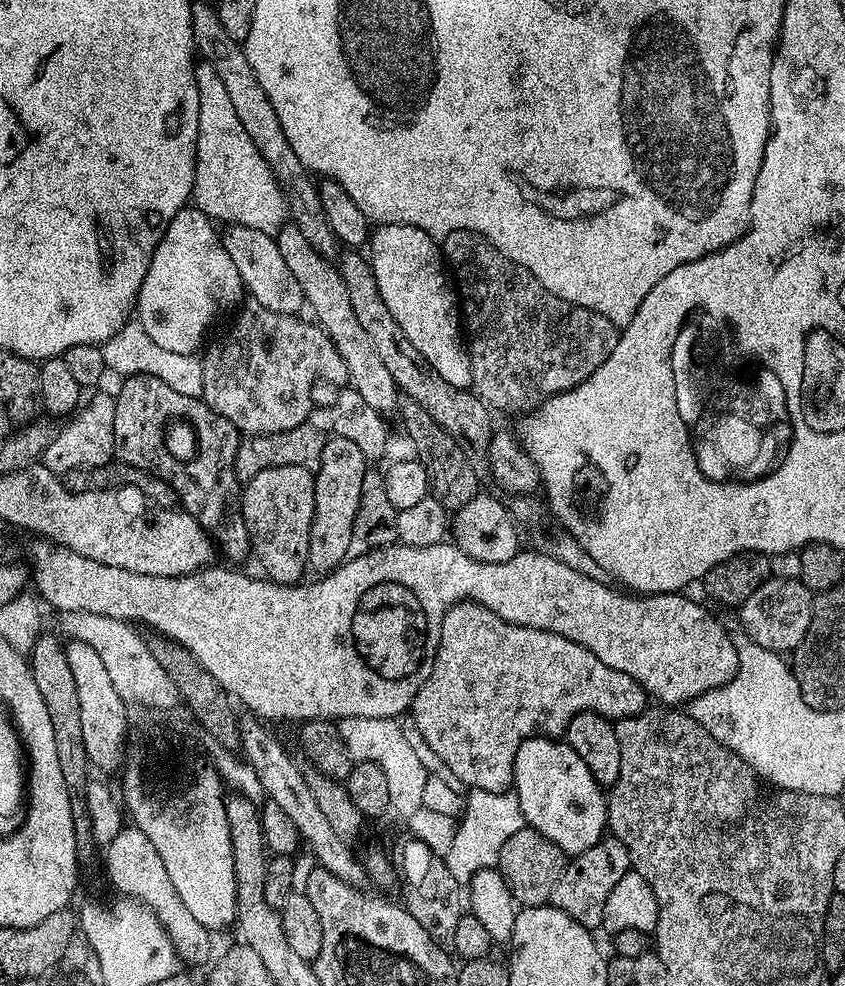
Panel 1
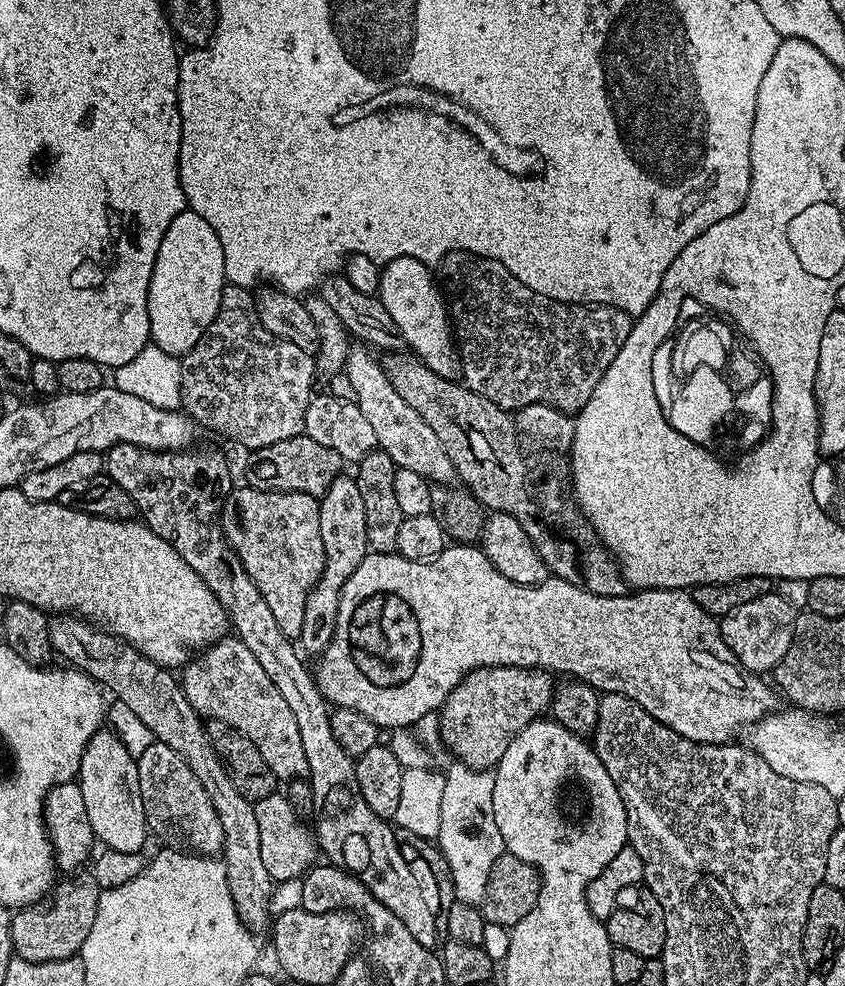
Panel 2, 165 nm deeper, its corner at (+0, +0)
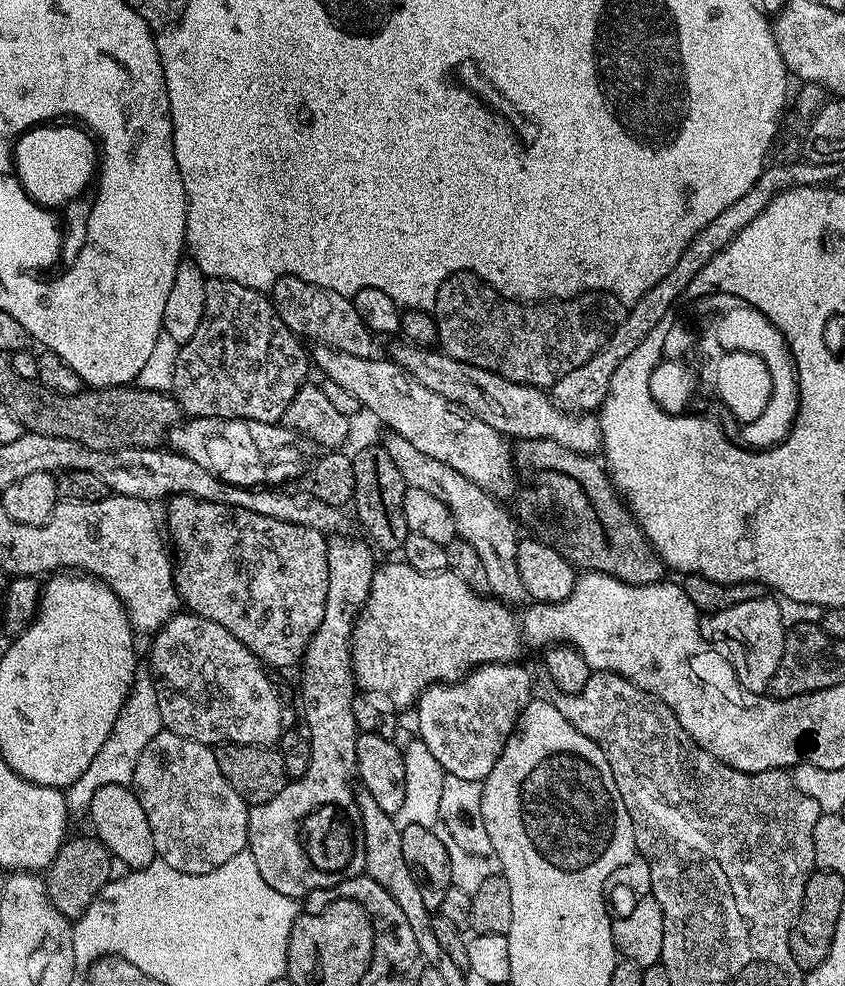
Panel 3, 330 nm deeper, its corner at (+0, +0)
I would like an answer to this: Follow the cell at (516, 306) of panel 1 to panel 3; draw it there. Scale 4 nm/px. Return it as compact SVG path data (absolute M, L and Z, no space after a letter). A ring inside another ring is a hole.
M454 272L440 283L430 308L436 321L436 339L447 356L458 358L458 362L470 362L470 366L482 366L482 370L490 370L510 382L545 390L551 389L562 374L570 374L570 370L590 362L623 322L625 311L625 301L607 290L585 290L581 296L552 298L547 302L521 302L505 296L479 275L466 272Z

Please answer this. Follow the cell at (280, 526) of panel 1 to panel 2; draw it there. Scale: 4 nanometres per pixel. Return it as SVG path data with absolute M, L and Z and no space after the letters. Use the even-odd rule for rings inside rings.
M236 486L228 495L220 512L220 529L228 539L228 545L238 554L246 574L250 574L262 598L266 598L266 606L270 606L274 613L278 630L282 630L282 634L289 638L299 637L302 630L302 614L306 610L306 598L310 598L310 590L316 585L324 569L319 499L310 494L267 492L247 486Z

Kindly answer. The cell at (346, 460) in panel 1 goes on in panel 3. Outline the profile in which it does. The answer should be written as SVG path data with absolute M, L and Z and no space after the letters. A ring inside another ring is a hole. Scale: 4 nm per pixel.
M336 534L328 540L328 585L326 586L326 610L322 614L322 622L318 622L318 630L314 630L314 634L310 638L310 642L308 643L308 649L304 652L304 658L302 661L302 669L304 668L304 677L300 680L300 700L304 703L304 724L303 727L306 729L306 735L310 743L312 744L312 757L310 758L310 766L306 769L306 774L302 774L302 778L298 778L297 780L289 780L287 784L284 785L282 790L278 790L278 794L274 794L274 798L270 798L266 802L262 802L261 804L253 804L249 807L248 810L248 846L246 849L247 855L250 855L254 858L254 866L256 867L256 872L258 874L262 874L262 878L265 882L269 884L271 888L274 890L278 890L278 894L286 894L290 898L303 898L310 894L310 890L322 890L323 888L329 888L330 886L334 886L338 882L342 882L343 880L349 880L350 878L354 878L355 876L363 876L365 875L364 867L366 866L366 842L364 841L364 835L362 834L362 818L360 817L360 811L358 810L358 802L356 801L356 794L357 789L355 787L352 788L352 780L354 784L354 777L356 776L356 738L358 735L358 729L356 727L356 723L354 722L354 706L352 705L352 699L355 698L356 693L358 691L358 685L356 682L356 676L352 673L352 631L354 630L354 626L356 625L356 620L360 616L360 612L364 609L364 604L368 600L368 595L370 594L370 586L374 582L374 574L376 573L378 567L378 559L376 560L377 553L373 550L373 547L369 544L367 539L361 538L361 540L347 540L347 535L344 534Z

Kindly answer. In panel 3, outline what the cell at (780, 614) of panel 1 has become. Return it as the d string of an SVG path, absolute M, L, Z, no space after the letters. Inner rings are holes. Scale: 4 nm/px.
M762 595L750 602L738 602L738 606L730 606L730 610L710 612L701 615L700 618L701 641L713 652L721 652L724 655L726 662L730 662L738 682L751 692L763 693L772 683L774 674L778 670L778 662L782 662L786 623L784 624L784 616L780 613L779 606L768 599L767 595Z

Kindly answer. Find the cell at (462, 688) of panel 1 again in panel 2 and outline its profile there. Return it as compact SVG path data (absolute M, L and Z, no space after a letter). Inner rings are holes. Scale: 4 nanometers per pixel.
M490 668L487 670L470 672L467 676L465 676L462 683L460 683L458 686L454 686L452 693L450 693L449 696L444 699L443 706L438 709L438 715L440 717L440 729L442 730L442 742L448 747L449 753L451 753L451 755L455 757L459 763L470 766L474 770L495 769L497 762L502 758L502 754L506 754L506 746L510 746L512 739L514 739L531 720L537 719L537 717L543 713L540 712L543 710L543 708L545 711L545 709L551 705L553 691L553 677L543 670L537 670L534 668Z

